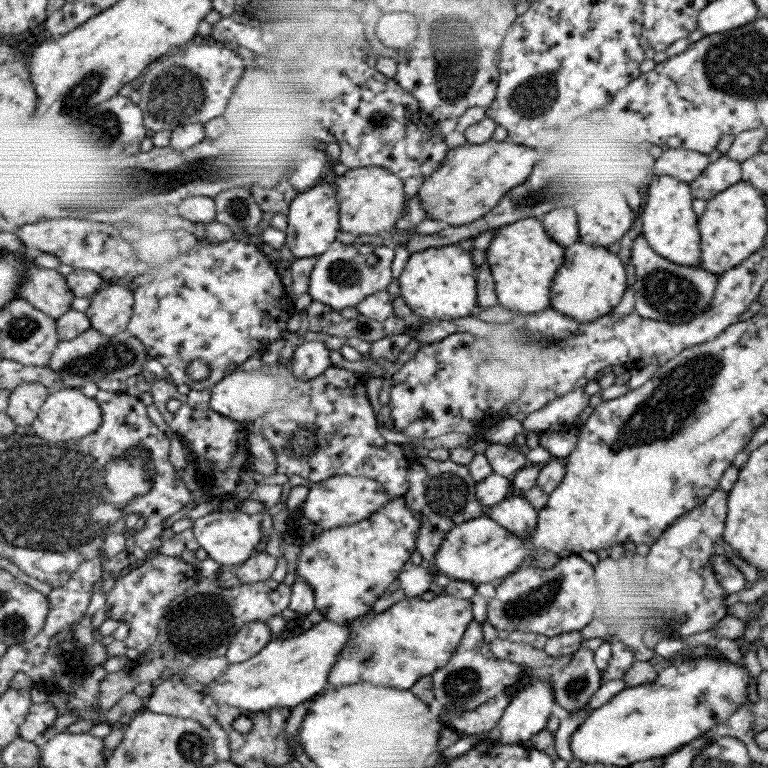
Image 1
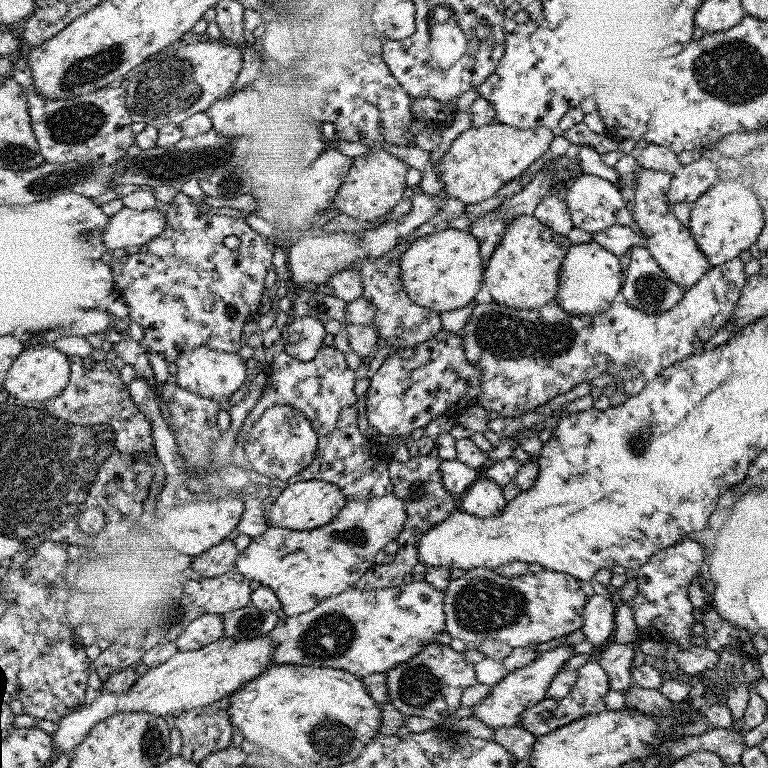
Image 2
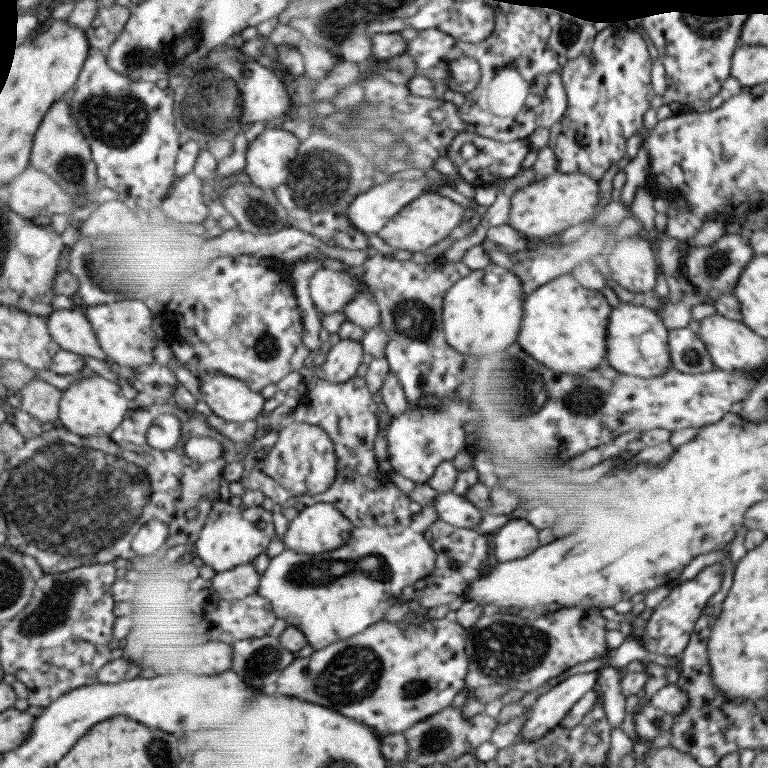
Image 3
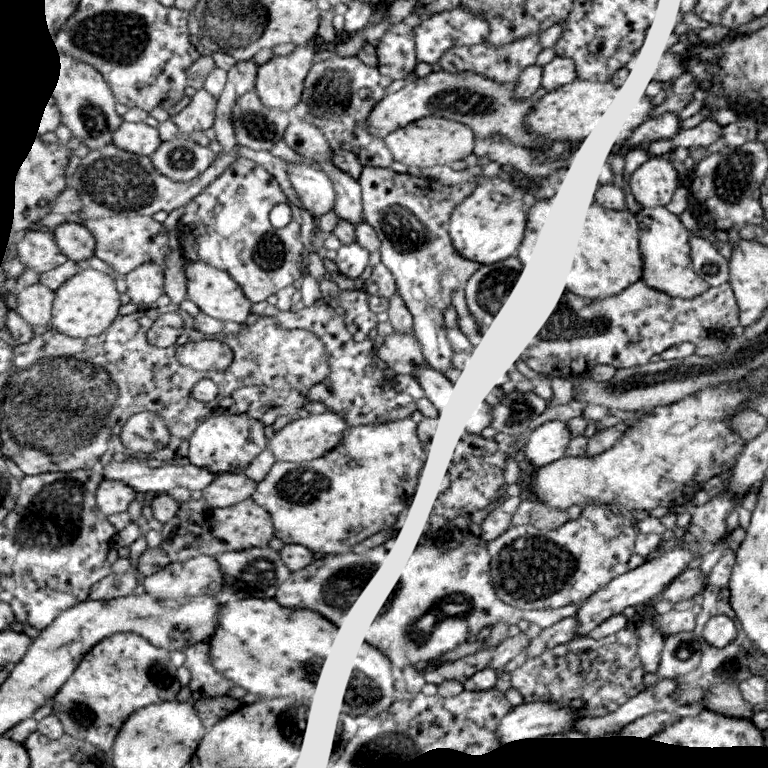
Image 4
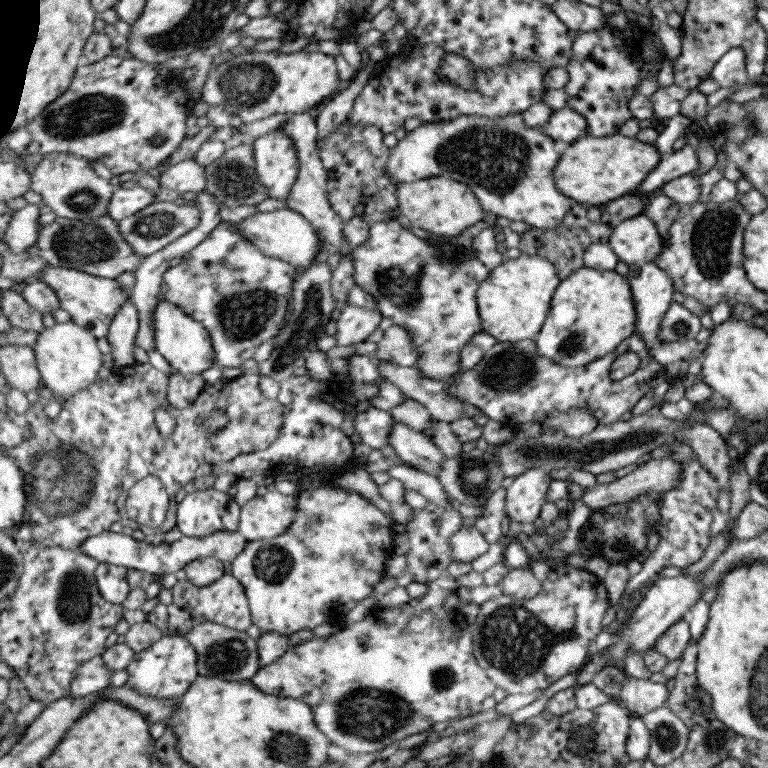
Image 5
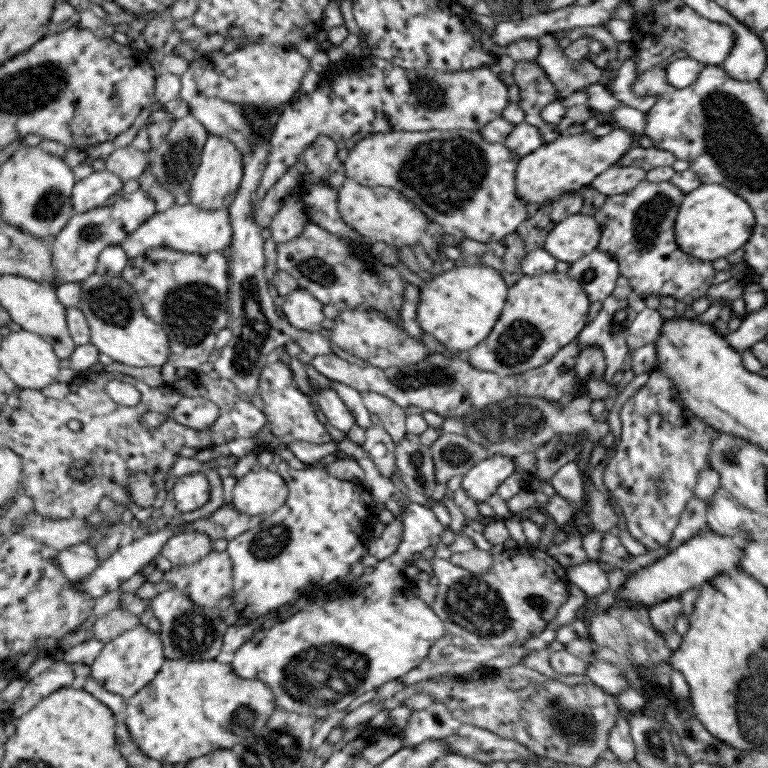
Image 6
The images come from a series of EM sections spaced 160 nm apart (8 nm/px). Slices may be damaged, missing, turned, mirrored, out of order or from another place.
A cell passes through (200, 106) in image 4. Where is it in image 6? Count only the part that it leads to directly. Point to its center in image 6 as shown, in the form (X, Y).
(126, 162)

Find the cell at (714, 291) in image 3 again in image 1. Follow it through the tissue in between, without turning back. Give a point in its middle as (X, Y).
(722, 174)

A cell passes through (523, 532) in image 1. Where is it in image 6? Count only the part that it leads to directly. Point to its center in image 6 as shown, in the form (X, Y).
(483, 481)

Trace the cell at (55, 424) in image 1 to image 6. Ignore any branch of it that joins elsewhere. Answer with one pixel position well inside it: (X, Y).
(31, 362)

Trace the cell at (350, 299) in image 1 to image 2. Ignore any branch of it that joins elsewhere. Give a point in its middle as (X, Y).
(312, 260)

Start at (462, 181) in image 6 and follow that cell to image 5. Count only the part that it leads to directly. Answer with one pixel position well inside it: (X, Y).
(509, 167)

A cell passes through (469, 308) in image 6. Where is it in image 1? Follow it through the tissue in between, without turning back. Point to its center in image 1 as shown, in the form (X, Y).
(442, 284)

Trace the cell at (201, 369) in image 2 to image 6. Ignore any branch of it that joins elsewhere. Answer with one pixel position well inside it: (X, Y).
(123, 333)

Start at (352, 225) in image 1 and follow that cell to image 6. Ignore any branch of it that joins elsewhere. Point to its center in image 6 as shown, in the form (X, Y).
(381, 215)

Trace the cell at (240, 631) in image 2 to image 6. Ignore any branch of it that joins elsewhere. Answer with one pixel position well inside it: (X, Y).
(188, 632)

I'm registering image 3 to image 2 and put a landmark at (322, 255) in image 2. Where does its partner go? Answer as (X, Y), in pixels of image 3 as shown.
(358, 293)

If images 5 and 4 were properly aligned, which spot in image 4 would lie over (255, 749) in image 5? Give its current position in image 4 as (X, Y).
(274, 666)

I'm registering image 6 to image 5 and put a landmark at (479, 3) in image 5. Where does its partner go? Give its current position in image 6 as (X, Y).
(430, 30)

